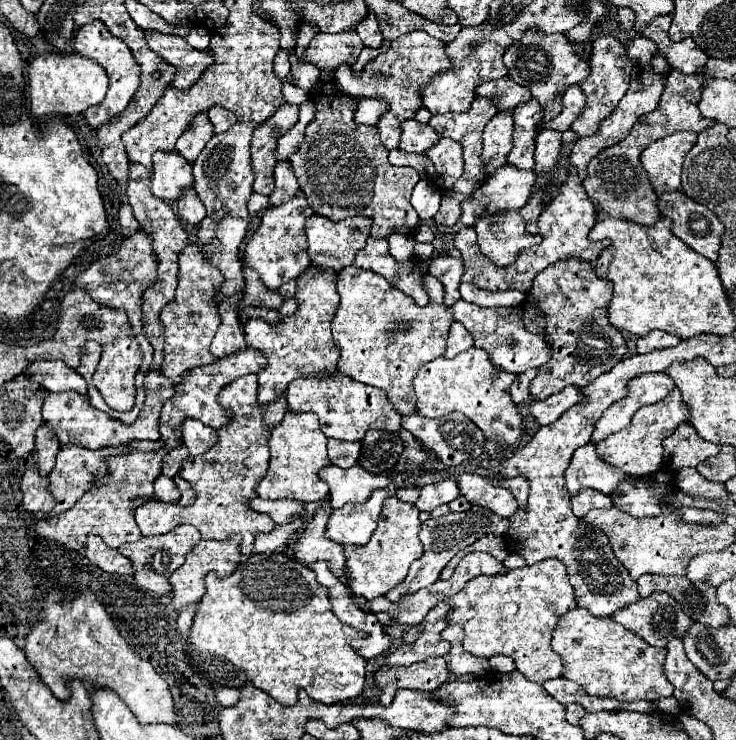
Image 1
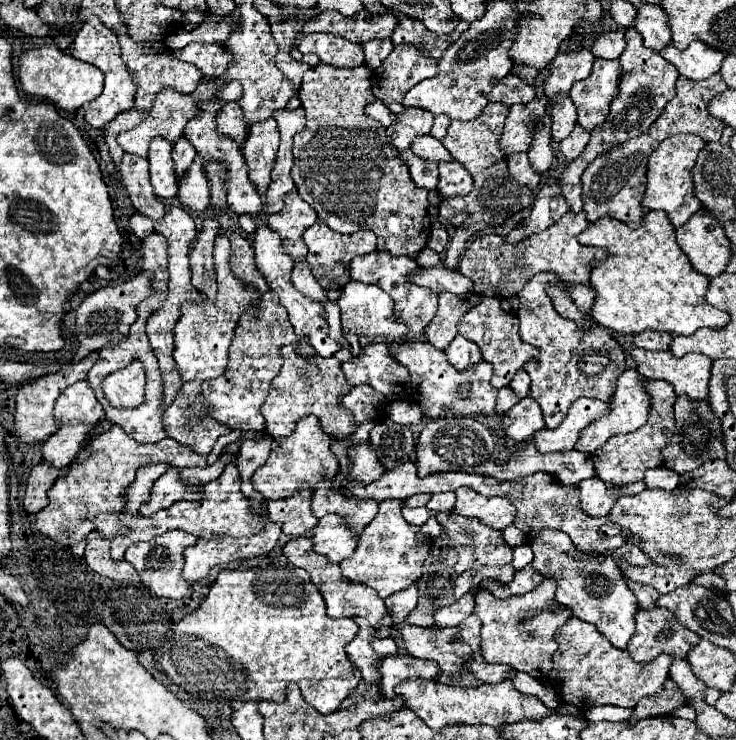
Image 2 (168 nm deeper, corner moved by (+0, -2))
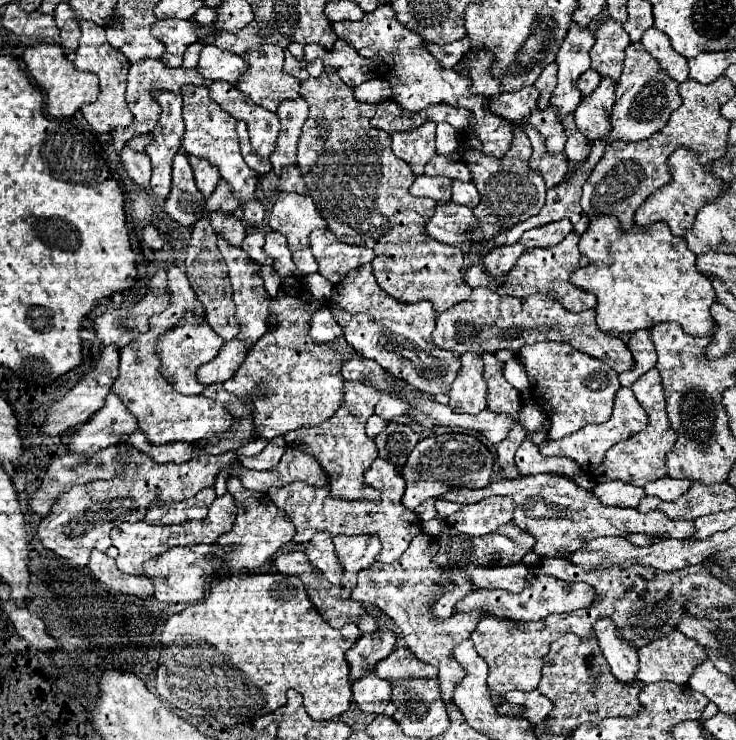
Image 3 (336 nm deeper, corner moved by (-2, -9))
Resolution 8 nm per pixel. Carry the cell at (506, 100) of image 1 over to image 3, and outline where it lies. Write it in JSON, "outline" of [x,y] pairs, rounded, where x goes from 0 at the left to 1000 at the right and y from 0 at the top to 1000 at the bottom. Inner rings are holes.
{"outline":[[[716,116],[700,124],[681,124],[675,132],[664,138],[664,146],[670,154],[681,159],[705,165],[730,146],[730,132],[732,132],[732,122],[727,116]]]}

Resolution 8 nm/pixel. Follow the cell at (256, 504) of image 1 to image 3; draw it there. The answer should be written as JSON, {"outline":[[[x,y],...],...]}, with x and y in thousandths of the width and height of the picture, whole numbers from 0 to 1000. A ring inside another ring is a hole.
{"outline":[[[512,619],[507,630],[496,638],[496,654],[512,659],[518,665],[518,673],[510,678],[501,676],[463,676],[452,673],[447,668],[447,657],[442,659],[425,659],[414,651],[395,651],[382,659],[365,662],[365,673],[374,678],[379,692],[385,692],[398,708],[401,708],[401,732],[420,732],[425,722],[444,716],[450,724],[458,722],[512,722],[520,743],[512,751],[515,759],[537,759],[550,741],[556,738],[558,727],[564,727],[572,719],[569,700],[553,689],[545,681],[545,670],[550,665],[550,646],[545,638],[531,630],[529,624]]]}

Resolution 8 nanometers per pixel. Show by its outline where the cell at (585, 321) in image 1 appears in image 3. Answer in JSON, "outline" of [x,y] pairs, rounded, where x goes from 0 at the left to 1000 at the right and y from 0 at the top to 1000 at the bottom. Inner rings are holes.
{"outline":[[[730,462],[724,468],[711,468],[702,481],[716,500],[724,543],[738,551],[749,570],[749,595],[768,592],[795,573],[825,570],[830,565],[833,538],[844,519],[841,505],[822,489],[814,489],[814,484],[781,473],[770,462]]]}

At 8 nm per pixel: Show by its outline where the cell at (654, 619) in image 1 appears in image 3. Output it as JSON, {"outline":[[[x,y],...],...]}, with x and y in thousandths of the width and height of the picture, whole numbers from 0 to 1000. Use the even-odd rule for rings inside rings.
{"outline":[[[925,854],[912,857],[874,873],[868,878],[868,908],[865,919],[874,924],[909,919],[917,924],[931,924],[947,897],[961,889],[955,873],[939,868]]]}

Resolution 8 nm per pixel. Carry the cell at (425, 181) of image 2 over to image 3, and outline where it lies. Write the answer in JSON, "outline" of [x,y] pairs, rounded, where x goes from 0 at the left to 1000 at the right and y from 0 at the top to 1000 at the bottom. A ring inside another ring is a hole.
{"outline":[[[567,238],[561,251],[556,254],[561,265],[580,265],[591,273],[613,270],[613,243],[602,238]]]}

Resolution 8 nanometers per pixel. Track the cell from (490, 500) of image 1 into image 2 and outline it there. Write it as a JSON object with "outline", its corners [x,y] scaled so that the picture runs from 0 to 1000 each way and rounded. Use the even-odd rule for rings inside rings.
{"outline":[[[637,658],[621,661],[618,669],[621,669],[621,677],[615,688],[624,696],[645,699],[667,715],[686,715],[700,701],[697,682],[686,672],[656,672]]]}

